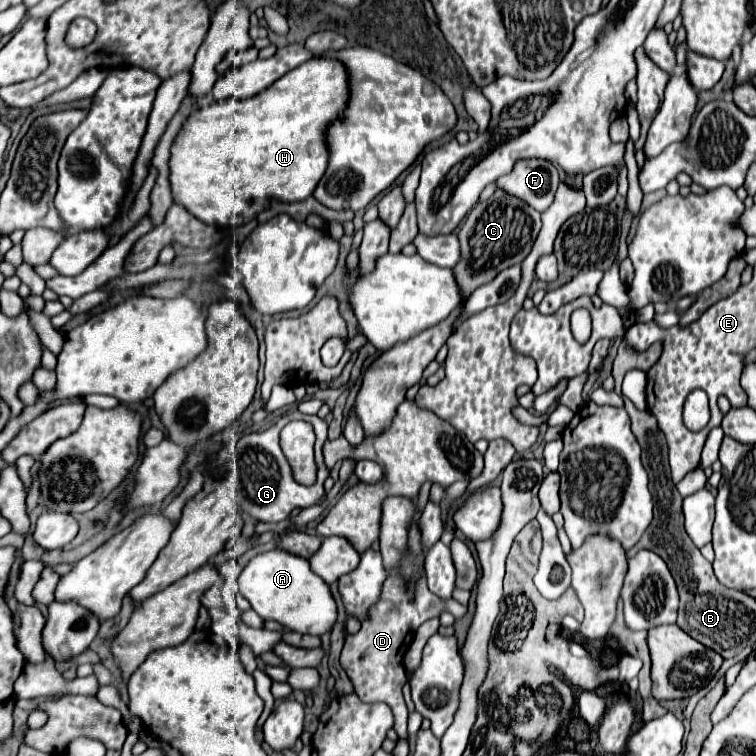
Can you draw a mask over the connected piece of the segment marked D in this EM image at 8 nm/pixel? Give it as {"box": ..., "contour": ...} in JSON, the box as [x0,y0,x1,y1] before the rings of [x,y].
{"box":[340,570,450,738],"contour":[[[422,570],[422,580],[418,580],[418,588],[414,588],[414,596],[406,592],[406,580],[398,580],[398,576],[390,576],[382,586],[382,596],[374,608],[370,608],[368,618],[362,622],[362,628],[356,634],[348,634],[340,664],[346,670],[348,678],[354,684],[354,692],[360,696],[362,702],[386,702],[394,712],[394,730],[400,738],[406,738],[406,720],[408,710],[402,696],[402,686],[406,684],[406,670],[404,670],[404,654],[414,640],[414,632],[418,626],[442,610],[450,612],[450,600],[440,600],[432,594],[426,586],[426,574]]]}

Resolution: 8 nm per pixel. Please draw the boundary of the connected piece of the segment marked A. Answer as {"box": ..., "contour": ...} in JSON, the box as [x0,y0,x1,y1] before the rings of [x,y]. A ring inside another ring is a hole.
{"box":[220,548,338,636],"contour":[[[276,548],[270,552],[256,554],[254,558],[244,556],[240,564],[226,562],[220,572],[224,576],[226,586],[230,586],[230,572],[240,572],[238,588],[262,620],[278,620],[288,630],[300,634],[314,634],[314,636],[322,636],[330,632],[332,626],[336,624],[338,606],[330,592],[330,586],[322,582],[318,576],[314,576],[314,572],[310,572],[310,562],[306,558]],[[246,560],[250,562],[246,564]]]}

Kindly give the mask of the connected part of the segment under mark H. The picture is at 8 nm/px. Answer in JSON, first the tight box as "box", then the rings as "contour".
{"box":[170,58,350,228],"contour":[[[312,58],[304,64],[300,64],[298,68],[290,70],[280,80],[276,80],[270,88],[262,90],[260,94],[256,94],[248,100],[228,98],[228,100],[212,102],[210,106],[196,110],[186,120],[186,130],[180,132],[182,136],[178,136],[178,140],[176,140],[178,144],[172,144],[172,148],[170,148],[170,186],[172,186],[174,200],[178,200],[188,212],[192,212],[202,222],[206,222],[210,226],[229,228],[248,224],[252,218],[256,218],[256,214],[260,214],[262,210],[268,210],[272,200],[278,200],[278,202],[302,202],[302,200],[306,200],[308,196],[312,196],[312,192],[318,186],[318,180],[324,176],[326,164],[330,160],[330,152],[328,152],[328,144],[326,144],[326,130],[330,128],[330,124],[334,120],[342,118],[348,98],[350,98],[350,88],[348,88],[348,70],[346,70],[346,66],[336,58]]]}

